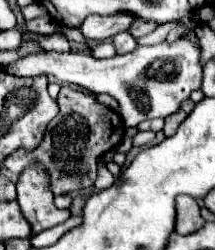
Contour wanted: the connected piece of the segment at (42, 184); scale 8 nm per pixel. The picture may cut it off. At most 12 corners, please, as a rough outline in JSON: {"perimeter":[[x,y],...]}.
{"perimeter":[[28,164],[16,184],[32,234],[70,218],[58,210],[44,166]]}

